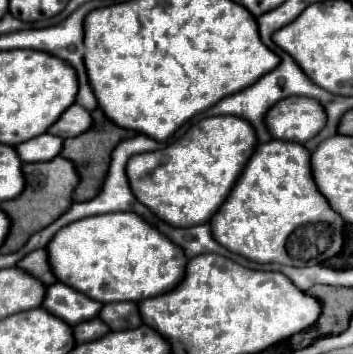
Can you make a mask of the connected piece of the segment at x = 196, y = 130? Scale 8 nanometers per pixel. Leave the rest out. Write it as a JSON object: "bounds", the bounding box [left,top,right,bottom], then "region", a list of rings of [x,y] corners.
{"bounds":[127,115,255,227],"region":[[[231,115],[205,117],[191,125],[175,143],[131,157],[127,179],[139,203],[149,205],[161,221],[171,227],[193,227],[207,223],[221,207],[237,177],[243,173],[255,145],[255,133],[247,121]]]}

